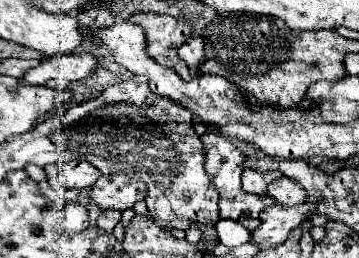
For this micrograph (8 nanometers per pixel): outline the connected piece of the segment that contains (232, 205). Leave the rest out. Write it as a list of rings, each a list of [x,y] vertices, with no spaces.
[[[213,130],[201,134],[201,142],[205,144],[205,172],[211,178],[211,182],[215,184],[217,192],[219,192],[219,216],[221,218],[233,218],[235,222],[243,224],[245,228],[249,228],[251,232],[259,228],[261,220],[259,220],[259,212],[265,210],[267,206],[275,204],[275,200],[271,196],[257,196],[257,194],[247,194],[241,186],[241,172],[243,172],[243,162],[247,160],[247,156],[241,150],[241,144],[237,142],[229,142],[223,136],[215,134]]]

